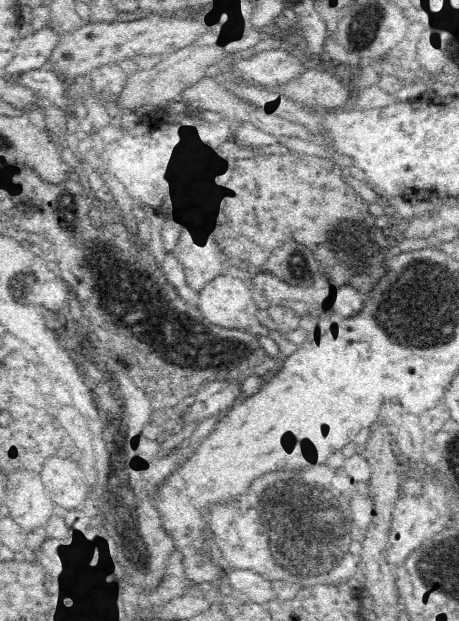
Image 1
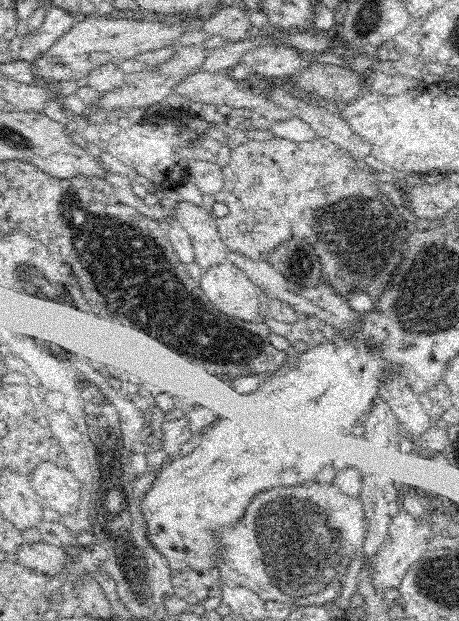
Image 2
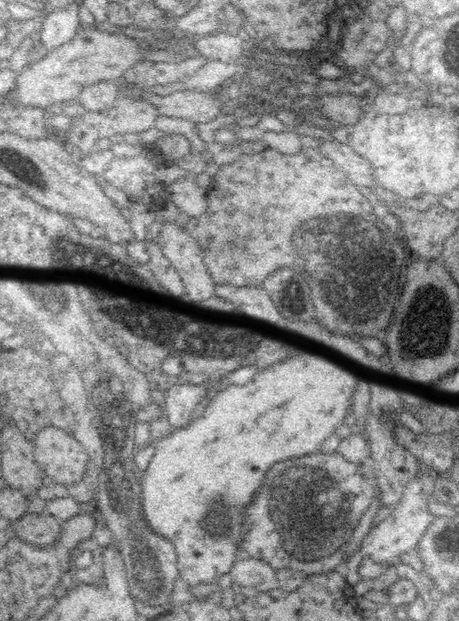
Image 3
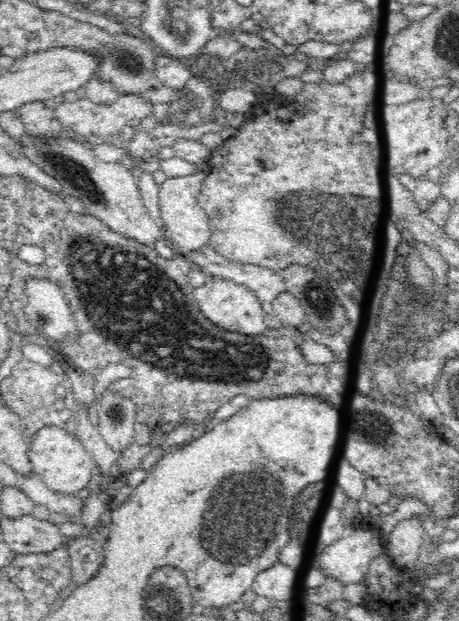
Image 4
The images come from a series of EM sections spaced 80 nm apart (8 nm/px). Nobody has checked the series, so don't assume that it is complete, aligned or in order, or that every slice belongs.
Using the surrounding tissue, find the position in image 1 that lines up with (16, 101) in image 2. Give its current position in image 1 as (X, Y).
(14, 105)

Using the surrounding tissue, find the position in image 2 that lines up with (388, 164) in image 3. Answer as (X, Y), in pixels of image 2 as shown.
(396, 139)

